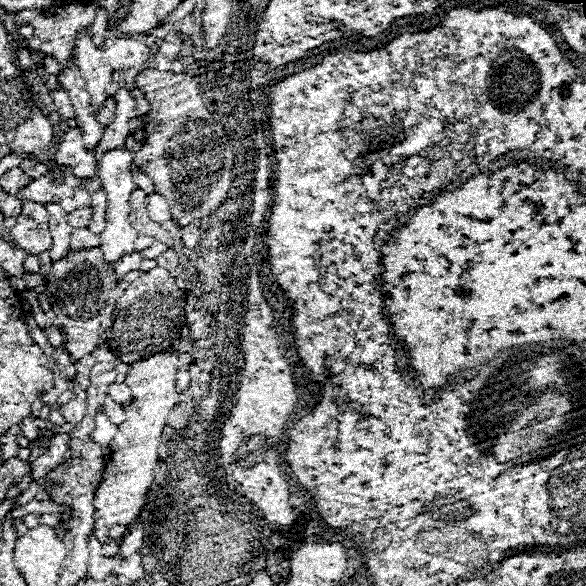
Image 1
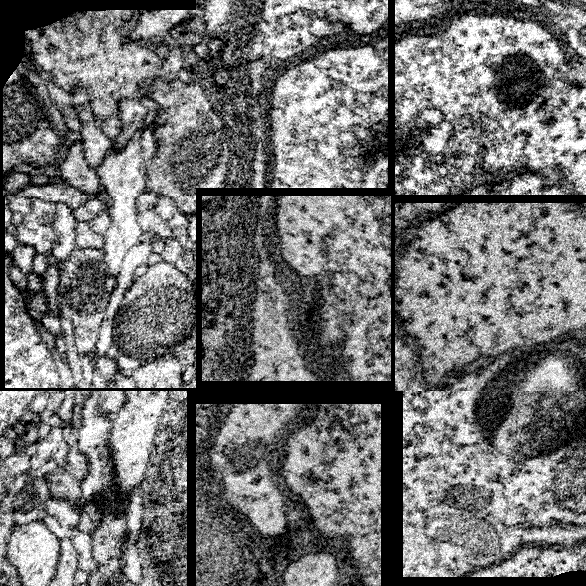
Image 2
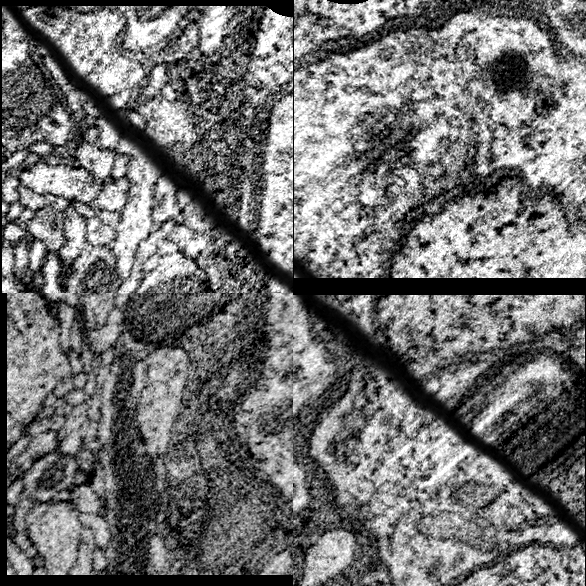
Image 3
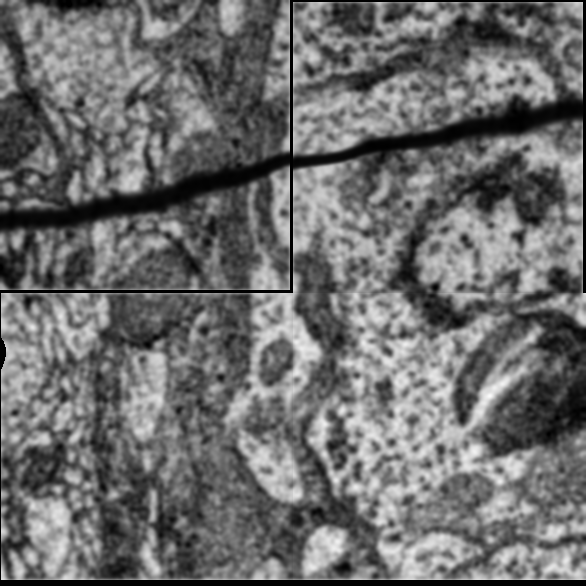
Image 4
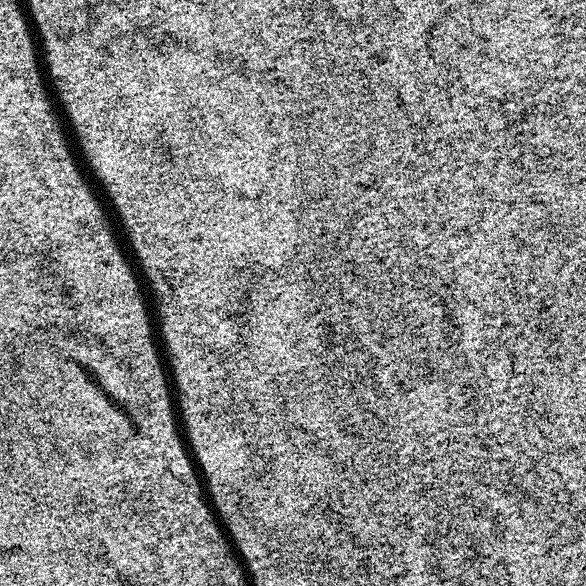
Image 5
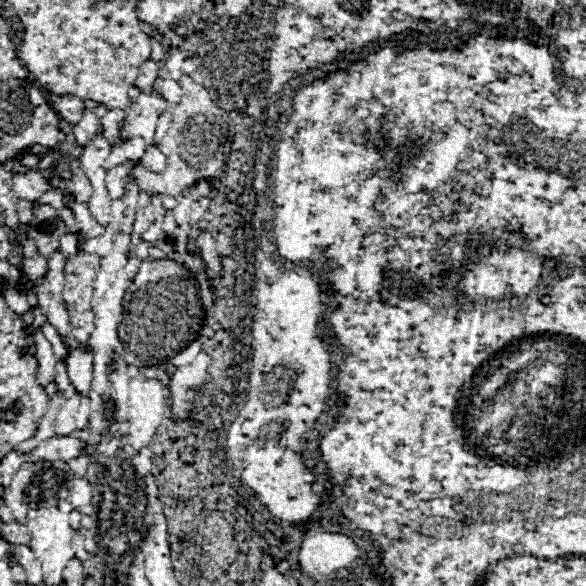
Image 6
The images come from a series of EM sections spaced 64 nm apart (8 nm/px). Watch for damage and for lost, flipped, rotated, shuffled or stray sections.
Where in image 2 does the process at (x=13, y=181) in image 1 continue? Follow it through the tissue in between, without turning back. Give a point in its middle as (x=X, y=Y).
(x=19, y=180)

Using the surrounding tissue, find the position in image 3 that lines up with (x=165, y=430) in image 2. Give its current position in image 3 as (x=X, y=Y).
(x=186, y=412)

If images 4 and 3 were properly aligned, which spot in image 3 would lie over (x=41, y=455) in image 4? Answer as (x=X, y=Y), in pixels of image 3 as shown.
(x=54, y=456)

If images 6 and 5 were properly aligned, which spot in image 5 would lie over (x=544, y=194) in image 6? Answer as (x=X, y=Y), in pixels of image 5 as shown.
(x=66, y=184)

